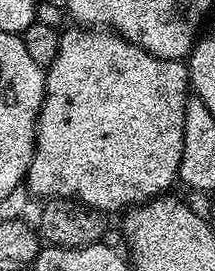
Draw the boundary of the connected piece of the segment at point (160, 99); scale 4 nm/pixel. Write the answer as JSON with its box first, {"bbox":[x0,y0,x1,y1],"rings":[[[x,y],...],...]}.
{"bbox":[26,27,190,214],"rings":[[[72,27],[65,28],[60,35],[58,55],[54,63],[46,67],[44,74],[44,102],[38,115],[36,124],[36,146],[32,162],[28,168],[26,188],[33,198],[41,199],[71,199],[87,205],[90,209],[97,209],[100,213],[119,214],[129,207],[154,201],[157,197],[167,194],[173,184],[177,184],[180,175],[180,160],[182,159],[182,139],[184,138],[184,108],[190,96],[190,78],[188,67],[183,60],[171,61],[165,57],[155,57],[142,47],[130,43],[118,33],[105,31],[100,27]]]}

